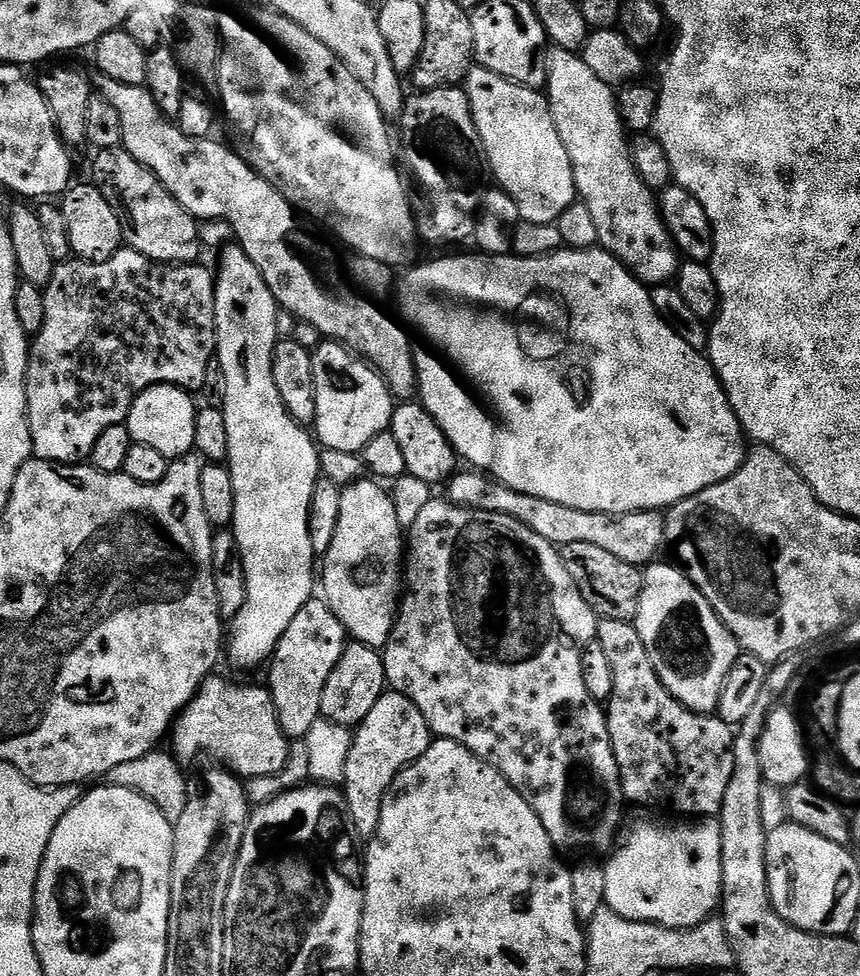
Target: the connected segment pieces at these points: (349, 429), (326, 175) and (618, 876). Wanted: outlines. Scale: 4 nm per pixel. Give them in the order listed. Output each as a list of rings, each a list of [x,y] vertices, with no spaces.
[[[322,342],[312,352],[314,362],[314,394],[316,395],[316,422],[314,436],[324,448],[363,453],[370,438],[389,431],[392,427],[392,409],[394,397],[388,389],[388,383],[367,360],[356,355],[351,348],[335,342]]]
[[[256,8],[253,12],[228,12],[219,17],[218,31],[222,41],[220,53],[220,70],[218,73],[218,91],[220,100],[224,103],[224,112],[232,123],[232,128],[245,140],[246,143],[239,145],[238,151],[261,176],[275,182],[282,189],[285,196],[292,201],[297,209],[303,210],[309,217],[323,222],[331,231],[335,232],[345,244],[354,252],[376,260],[379,264],[393,266],[392,264],[407,265],[412,251],[418,245],[418,216],[412,213],[412,200],[408,197],[408,188],[400,177],[401,169],[398,167],[398,156],[394,151],[394,140],[388,137],[388,124],[384,121],[386,115],[381,101],[376,100],[366,90],[366,86],[350,72],[347,66],[334,53],[323,45],[316,37],[312,37],[306,29],[288,20],[277,11]]]
[[[672,818],[660,819],[664,820],[629,819],[627,821],[626,827],[621,831],[614,845],[615,851],[607,857],[609,860],[603,865],[606,878],[604,903],[627,920],[657,924],[663,928],[693,928],[713,919],[722,904],[720,826],[712,818],[704,818],[699,822],[677,822]]]

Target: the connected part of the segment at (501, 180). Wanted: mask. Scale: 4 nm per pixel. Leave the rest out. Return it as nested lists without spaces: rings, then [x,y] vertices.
[[[473,66],[468,78],[462,85],[468,94],[472,107],[472,117],[484,147],[484,159],[490,172],[496,175],[495,183],[514,198],[520,211],[520,219],[526,222],[542,222],[555,224],[557,218],[570,205],[577,203],[578,193],[574,182],[574,170],[570,162],[570,154],[566,154],[566,146],[562,146],[562,138],[558,134],[558,126],[552,117],[548,101],[535,88],[526,88],[523,84],[515,84],[504,76],[494,74],[490,70]]]

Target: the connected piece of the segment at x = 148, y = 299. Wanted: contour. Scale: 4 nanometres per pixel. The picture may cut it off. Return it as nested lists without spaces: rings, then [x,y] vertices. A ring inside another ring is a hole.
[[[127,246],[121,247],[120,251],[115,252],[109,260],[101,264],[91,264],[75,258],[57,263],[47,288],[43,289],[46,318],[42,322],[42,330],[35,333],[28,349],[26,402],[28,403],[28,425],[32,435],[32,450],[35,459],[48,460],[52,464],[71,464],[73,466],[87,461],[94,450],[94,442],[98,442],[98,434],[102,434],[102,430],[110,430],[110,426],[125,423],[137,396],[147,388],[151,388],[153,384],[172,384],[175,388],[185,390],[200,389],[202,381],[206,379],[206,366],[216,356],[216,311],[214,310],[216,278],[211,267],[203,268],[202,265],[203,263],[197,262],[161,266]]]

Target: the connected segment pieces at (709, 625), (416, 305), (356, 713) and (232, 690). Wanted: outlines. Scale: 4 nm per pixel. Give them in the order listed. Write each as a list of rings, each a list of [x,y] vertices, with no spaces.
[[[653,562],[643,569],[644,585],[634,621],[636,629],[638,634],[642,634],[646,654],[650,654],[650,662],[654,662],[654,670],[662,686],[666,686],[666,690],[670,690],[670,694],[690,710],[715,713],[720,706],[726,678],[730,678],[730,670],[734,670],[734,662],[742,654],[740,643],[734,634],[730,634],[714,606],[706,602],[704,595],[694,586],[694,582],[690,582],[686,573],[681,572],[675,563],[660,563]]]
[[[597,246],[594,248],[570,248],[563,247],[558,252],[551,252],[545,256],[517,256],[509,254],[506,256],[490,256],[487,254],[475,254],[476,256],[444,256],[441,260],[428,260],[425,264],[420,264],[417,268],[409,267],[404,277],[399,277],[398,292],[400,288],[400,308],[404,311],[403,319],[407,327],[413,333],[417,332],[425,344],[415,349],[416,359],[416,387],[418,389],[419,403],[424,405],[425,410],[442,426],[442,434],[452,443],[452,449],[456,451],[457,457],[461,461],[469,460],[473,469],[479,470],[499,480],[508,488],[518,490],[522,494],[534,494],[534,498],[546,498],[546,502],[558,502],[562,506],[574,506],[574,510],[590,510],[591,512],[609,512],[612,516],[623,516],[626,512],[654,512],[657,510],[667,510],[673,504],[682,502],[726,478],[730,478],[739,470],[746,455],[746,437],[744,427],[738,422],[730,402],[726,398],[726,390],[718,378],[718,374],[712,369],[712,364],[708,361],[704,352],[694,350],[694,346],[689,346],[687,342],[682,342],[668,323],[658,314],[658,310],[652,301],[652,293],[641,281],[632,275],[631,270],[622,263],[617,256],[611,252],[604,251]]]
[[[355,642],[345,643],[342,658],[338,658],[338,666],[334,666],[334,674],[330,674],[326,690],[322,690],[321,717],[343,728],[355,729],[366,718],[366,714],[374,710],[374,705],[378,698],[382,698],[387,684],[384,657],[377,649]]]
[[[213,674],[201,684],[196,697],[176,717],[170,729],[171,751],[177,761],[192,760],[199,752],[213,756],[229,772],[241,778],[274,775],[287,766],[289,739],[278,722],[267,687],[231,684]]]

